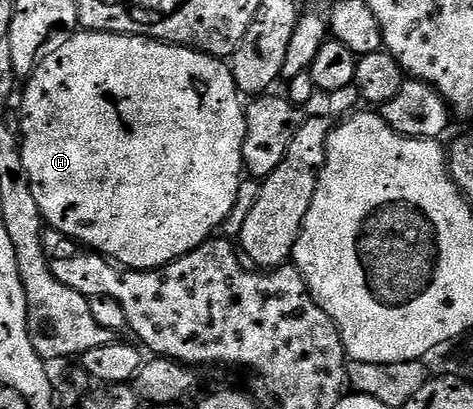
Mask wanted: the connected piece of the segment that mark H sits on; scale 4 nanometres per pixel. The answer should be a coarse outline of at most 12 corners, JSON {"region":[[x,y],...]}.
{"region":[[79,31],[25,78],[43,222],[130,269],[244,178],[225,60]]}

